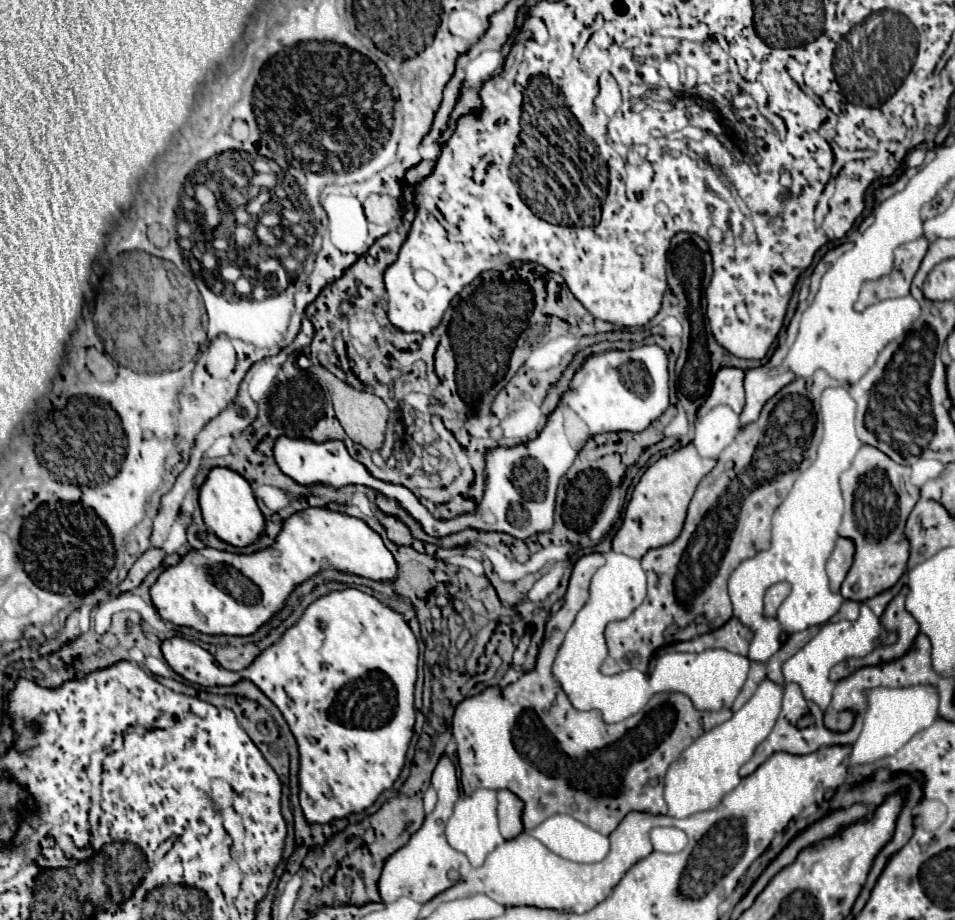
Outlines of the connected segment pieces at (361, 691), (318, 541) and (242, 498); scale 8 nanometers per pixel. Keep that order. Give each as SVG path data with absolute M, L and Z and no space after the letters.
M356 588L332 590L326 596L320 596L302 612L300 620L294 626L290 626L280 636L280 640L276 644L272 644L264 652L260 652L260 656L248 668L244 668L240 672L230 672L226 668L220 668L208 650L204 650L202 646L186 640L186 638L180 638L180 636L164 640L162 654L168 662L168 666L176 674L186 678L188 682L194 682L200 686L230 686L242 678L250 678L278 706L278 710L284 714L284 718L298 742L298 750L300 750L300 774L298 774L298 778L300 778L300 806L302 806L304 816L310 824L326 824L334 818L344 818L352 812L362 812L380 796L380 792L388 790L394 784L394 780L400 776L400 770L402 770L404 758L406 758L406 750L408 750L410 738L414 734L414 684L418 678L418 640L416 640L414 632L410 630L408 622L404 620L404 616L400 612L396 612L394 608L382 604L378 598L374 598L362 590L356 590Z
M306 508L284 520L280 534L276 536L270 548L252 552L252 554L232 554L216 548L200 548L190 550L178 564L168 566L154 586L150 586L150 598L158 610L158 614L176 624L190 626L204 634L232 634L232 636L248 636L254 634L264 622L268 622L286 602L288 594L314 576L320 570L320 560L330 558L338 570L346 574L358 574L374 580L394 580L396 578L396 560L390 550L384 546L382 536L374 532L364 520L352 518L342 512L326 510L326 508Z
M212 468L200 486L200 508L206 526L224 542L244 548L258 540L260 532L264 530L264 516L256 504L252 488L244 476L230 468Z

